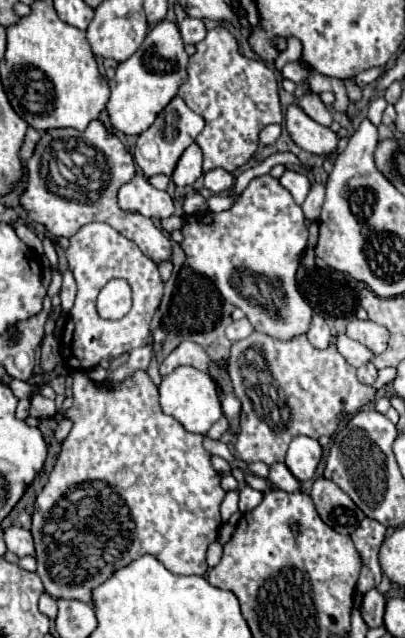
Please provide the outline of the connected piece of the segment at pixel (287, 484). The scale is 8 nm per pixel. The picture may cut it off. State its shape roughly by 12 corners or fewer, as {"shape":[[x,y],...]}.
{"shape":[[284,463],[270,467],[268,479],[282,491],[296,493],[302,483]]}

